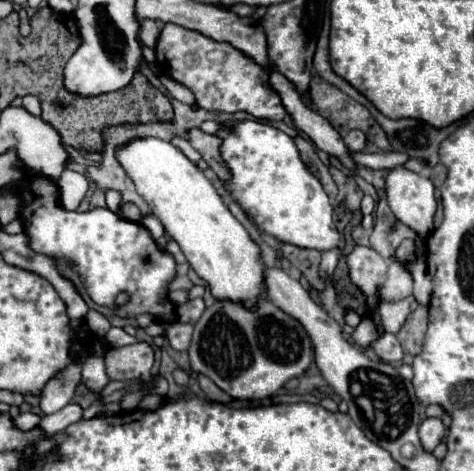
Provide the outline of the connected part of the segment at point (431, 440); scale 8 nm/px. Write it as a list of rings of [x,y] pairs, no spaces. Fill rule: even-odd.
[[[426,417],[420,425],[420,441],[426,451],[434,451],[434,447],[442,441],[446,429],[438,417]]]

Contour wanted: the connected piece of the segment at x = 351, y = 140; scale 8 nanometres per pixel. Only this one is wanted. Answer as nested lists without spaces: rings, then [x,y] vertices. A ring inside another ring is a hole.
[[[350,131],[344,137],[344,143],[350,151],[362,151],[366,147],[366,135],[362,131]]]

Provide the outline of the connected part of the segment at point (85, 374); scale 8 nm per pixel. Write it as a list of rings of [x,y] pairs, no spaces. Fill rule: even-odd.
[[[90,355],[84,363],[82,363],[82,381],[86,383],[86,387],[94,393],[100,393],[106,385],[108,385],[108,375],[104,369],[104,359]]]

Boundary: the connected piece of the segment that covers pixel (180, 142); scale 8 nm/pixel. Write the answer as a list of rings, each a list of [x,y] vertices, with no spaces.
[[[176,137],[176,139],[172,139],[172,143],[192,161],[192,163],[198,163],[202,157],[200,157],[200,153],[190,145],[190,141],[186,141],[186,139],[182,139],[182,137]]]

